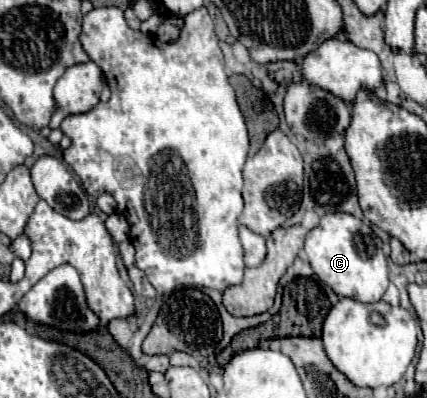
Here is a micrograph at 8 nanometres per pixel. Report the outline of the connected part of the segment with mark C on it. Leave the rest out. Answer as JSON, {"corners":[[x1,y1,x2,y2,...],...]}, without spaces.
{"corners":[[337,211,323,215,319,225,305,237,305,253,315,275,341,297,375,303,383,297,389,285,387,257,383,253,381,239,371,231,371,227,349,213]]}

